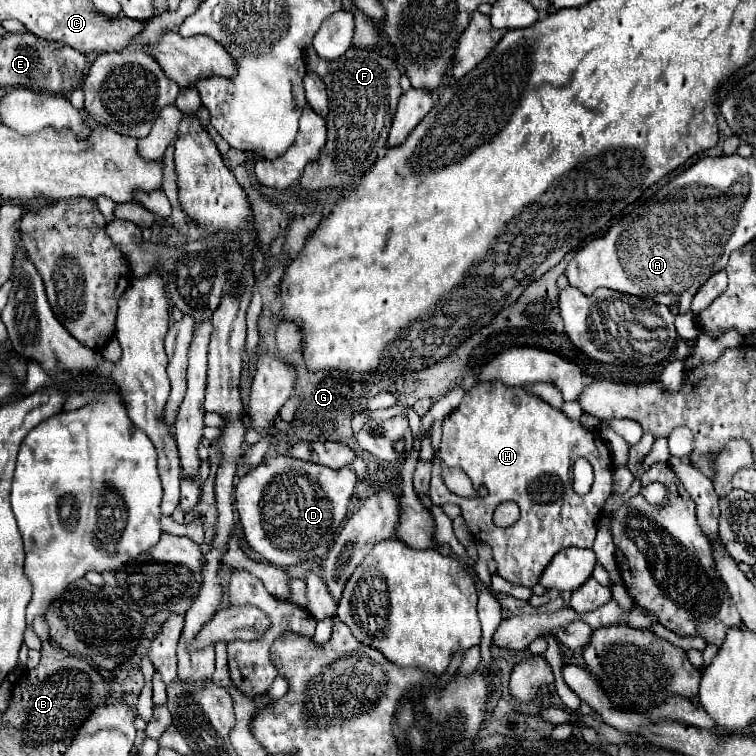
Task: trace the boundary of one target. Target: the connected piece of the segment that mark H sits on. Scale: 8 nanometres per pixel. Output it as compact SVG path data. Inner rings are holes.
M477 384L473 386L459 408L445 418L443 422L443 438L439 444L439 458L447 466L459 466L465 470L465 474L471 478L473 488L479 490L485 486L487 494L485 496L475 496L475 498L461 498L445 490L445 484L441 482L439 476L439 466L433 468L431 474L431 500L433 504L445 504L453 502L461 508L471 508L469 512L461 512L465 518L465 524L469 526L471 534L475 540L491 546L493 560L497 562L497 574L513 584L521 586L535 586L541 572L545 566L551 562L551 558L569 546L579 546L579 548L591 548L595 534L597 534L597 520L601 516L603 504L607 496L611 494L611 456L607 446L603 444L601 436L591 430L583 430L579 422L569 420L561 410L555 410L547 402L543 402L537 396L527 394L523 388L509 390L509 386L485 386ZM578 458L585 458L593 466L593 488L589 494L579 496L573 489L573 465ZM501 502L515 502L521 508L521 518L515 522L515 526L509 528L499 528L493 524L493 512Z

